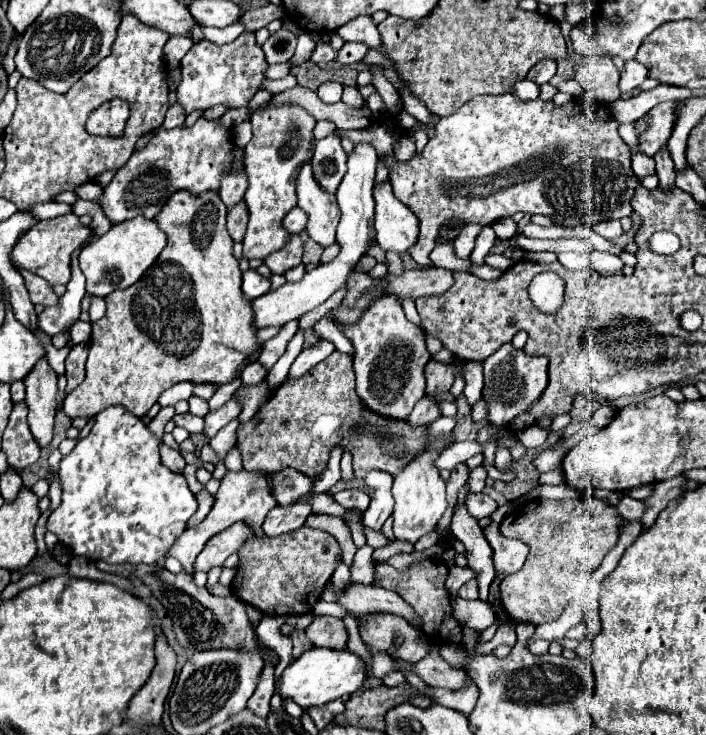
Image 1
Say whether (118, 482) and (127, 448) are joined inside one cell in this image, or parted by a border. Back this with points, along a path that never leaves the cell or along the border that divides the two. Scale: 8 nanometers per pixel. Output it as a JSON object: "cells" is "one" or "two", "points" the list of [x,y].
{"cells":"one","points":[[119,464]]}

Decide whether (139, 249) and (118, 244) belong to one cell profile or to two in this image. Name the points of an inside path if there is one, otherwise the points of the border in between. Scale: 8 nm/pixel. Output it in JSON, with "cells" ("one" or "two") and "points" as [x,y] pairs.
{"cells":"one","points":[[129,242]]}

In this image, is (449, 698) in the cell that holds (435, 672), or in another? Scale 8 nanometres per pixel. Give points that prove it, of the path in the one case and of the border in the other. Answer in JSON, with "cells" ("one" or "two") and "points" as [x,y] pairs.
{"cells":"two","points":[[406,672],[416,673],[426,684],[430,686],[445,688],[448,690],[462,689],[465,686],[466,672]]}

